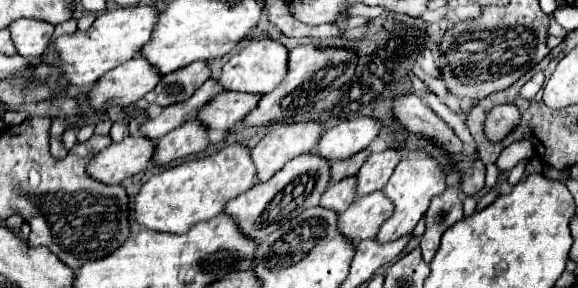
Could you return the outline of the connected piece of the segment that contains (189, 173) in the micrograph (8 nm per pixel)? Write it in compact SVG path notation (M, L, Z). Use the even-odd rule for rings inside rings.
M234 142L212 156L186 160L152 176L136 194L134 212L138 222L148 230L182 234L188 232L194 224L222 214L232 198L240 196L252 186L254 162L250 160L250 148L242 142Z

